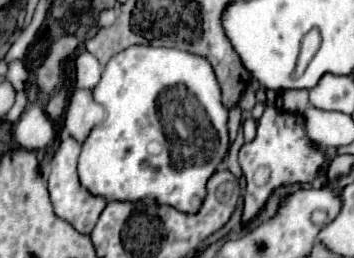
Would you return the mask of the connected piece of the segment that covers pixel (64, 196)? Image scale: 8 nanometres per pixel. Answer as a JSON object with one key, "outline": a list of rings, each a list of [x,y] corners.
{"outline":[[[63,136],[59,150],[53,156],[51,162],[51,176],[49,176],[49,198],[53,202],[55,214],[63,220],[67,220],[77,232],[81,234],[91,234],[91,230],[95,228],[101,212],[107,206],[107,200],[101,196],[93,196],[91,192],[87,192],[81,184],[79,184],[79,176],[77,176],[77,158],[81,152],[81,144],[71,138],[71,136]]]}

